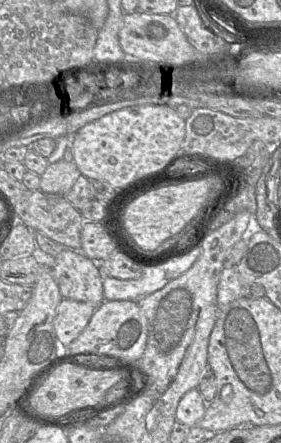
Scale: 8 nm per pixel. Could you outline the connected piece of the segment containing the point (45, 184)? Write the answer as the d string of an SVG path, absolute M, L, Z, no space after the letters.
M61 160L48 164L40 175L40 190L47 194L65 196L79 176L80 172L74 162Z

